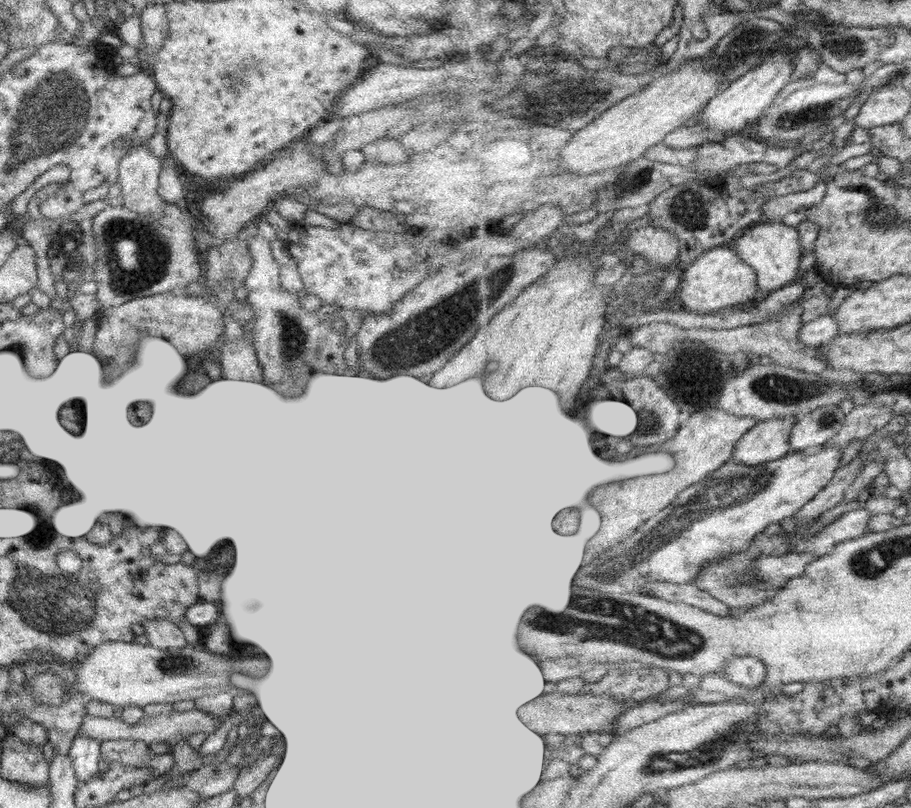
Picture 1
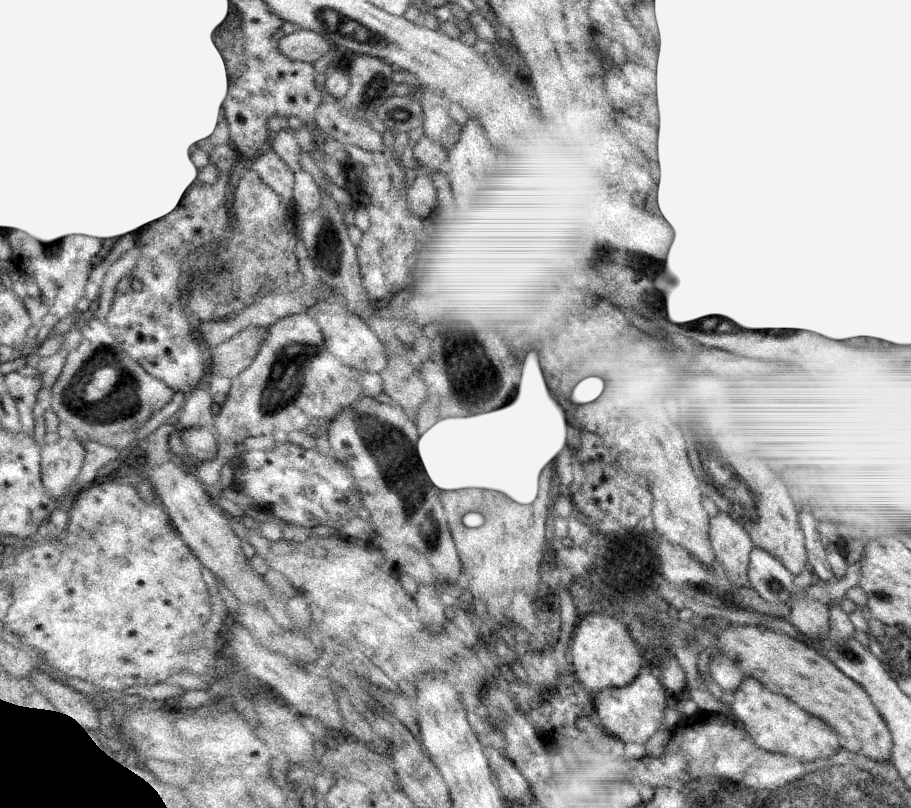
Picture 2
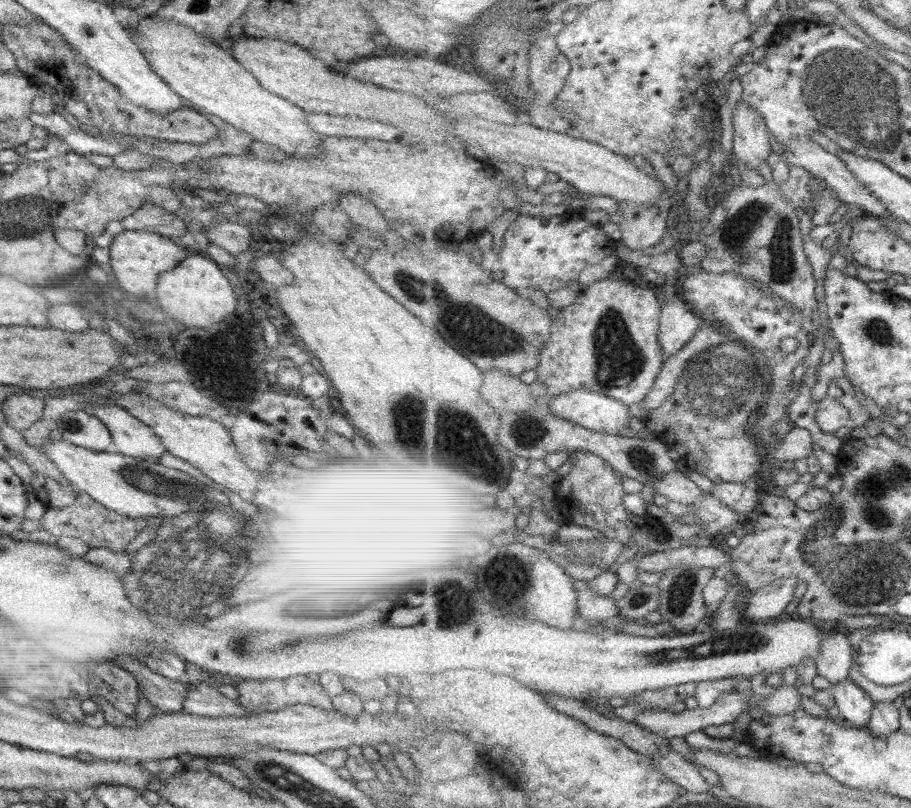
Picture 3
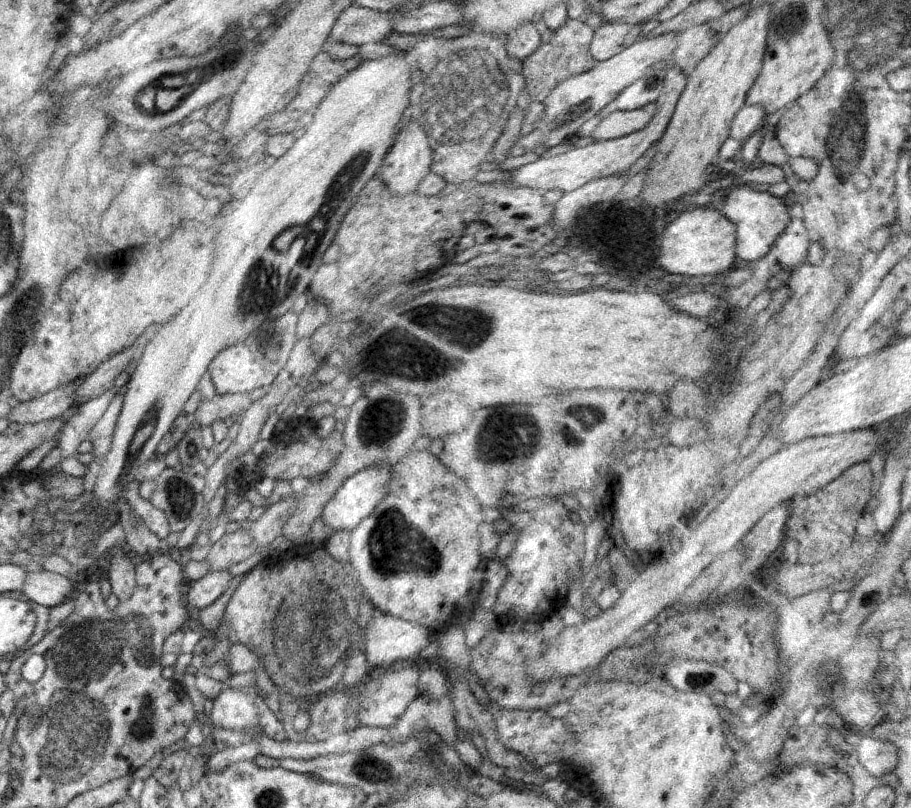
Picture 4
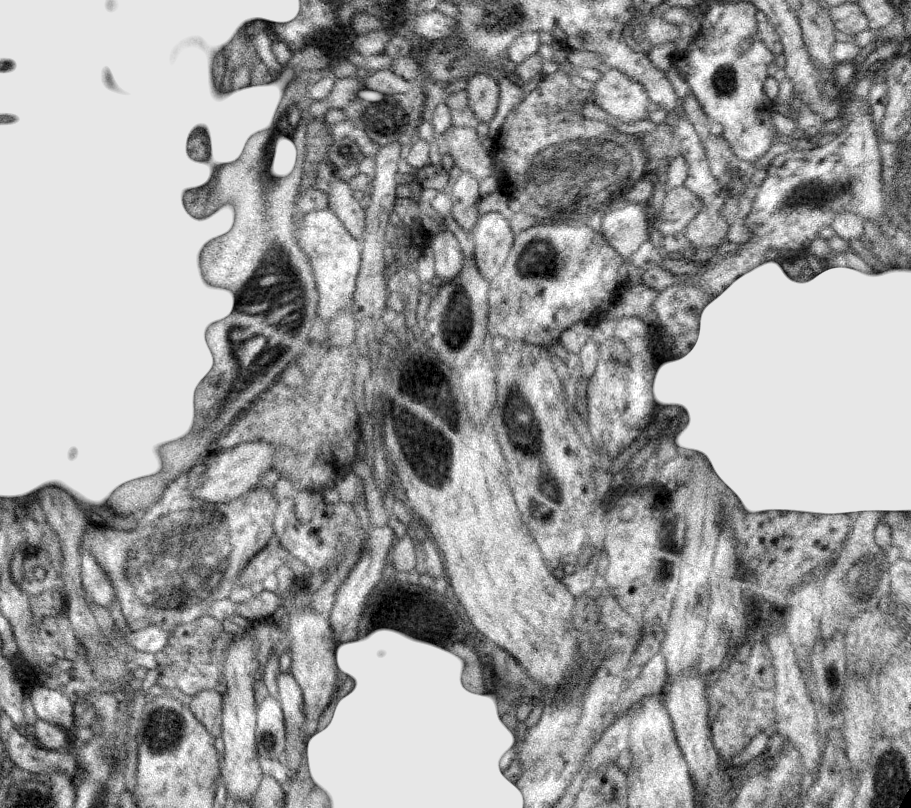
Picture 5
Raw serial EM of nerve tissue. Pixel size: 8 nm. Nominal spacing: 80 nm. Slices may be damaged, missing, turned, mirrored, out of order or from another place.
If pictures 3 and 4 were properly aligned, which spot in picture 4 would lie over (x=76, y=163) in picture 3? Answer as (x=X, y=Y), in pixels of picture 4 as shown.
(x=878, y=215)

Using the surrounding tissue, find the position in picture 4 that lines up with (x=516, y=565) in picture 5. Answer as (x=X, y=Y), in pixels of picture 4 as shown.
(x=611, y=361)

